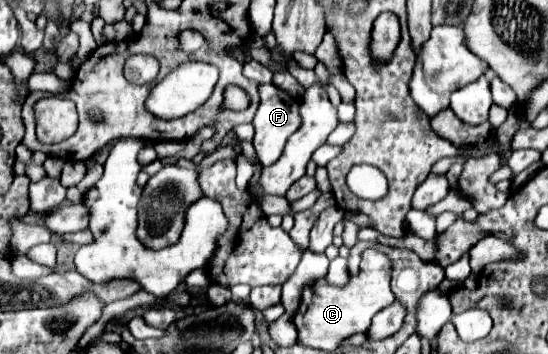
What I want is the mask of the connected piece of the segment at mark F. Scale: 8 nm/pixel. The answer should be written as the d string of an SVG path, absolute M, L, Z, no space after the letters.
M262 84L260 86L260 106L258 106L258 112L256 112L252 124L256 128L256 134L254 134L256 154L258 154L260 162L262 162L262 166L270 166L270 164L274 164L280 158L280 154L282 154L282 150L286 146L286 140L302 124L302 118L300 118L300 102L294 100L286 92L280 92L272 84Z

